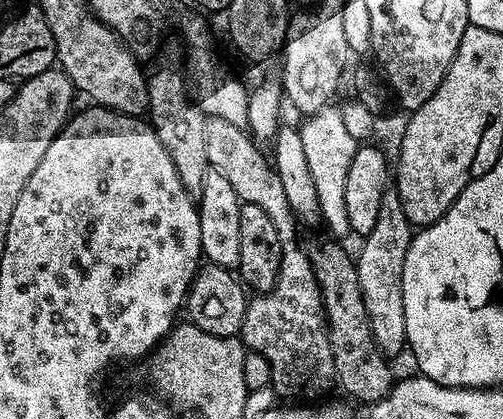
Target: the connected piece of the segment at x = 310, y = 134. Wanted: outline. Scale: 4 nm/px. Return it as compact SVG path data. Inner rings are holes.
M331 105L320 109L315 115L309 116L305 120L306 124L301 124L302 140L304 141L304 154L308 157L308 170L312 173L312 177L316 180L316 193L320 193L320 216L321 222L330 226L331 236L342 237L338 235L351 234L348 225L348 209L344 205L344 185L348 182L348 169L352 166L352 157L356 157L360 146L359 140L352 138L348 134L347 127L344 126L344 117L342 116L342 108L338 105Z

